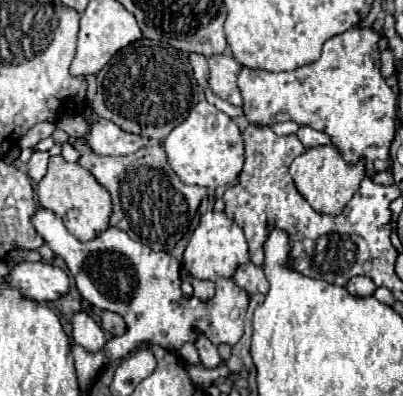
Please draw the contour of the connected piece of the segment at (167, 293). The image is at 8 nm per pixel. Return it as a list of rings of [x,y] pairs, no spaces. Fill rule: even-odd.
[[[44,208],[34,214],[32,224],[52,248],[52,252],[64,258],[68,270],[74,276],[84,270],[84,278],[76,278],[82,300],[100,310],[116,312],[126,320],[126,332],[108,340],[102,348],[102,354],[110,362],[116,362],[138,346],[152,342],[176,354],[184,342],[194,344],[202,334],[216,346],[234,346],[242,338],[250,296],[232,278],[218,278],[216,294],[210,300],[200,300],[198,296],[186,298],[180,288],[178,260],[168,252],[156,254],[118,228],[108,228],[98,238],[90,240],[90,244],[84,244],[66,230],[62,220],[54,212]],[[232,310],[238,310],[236,318],[232,318]]]

